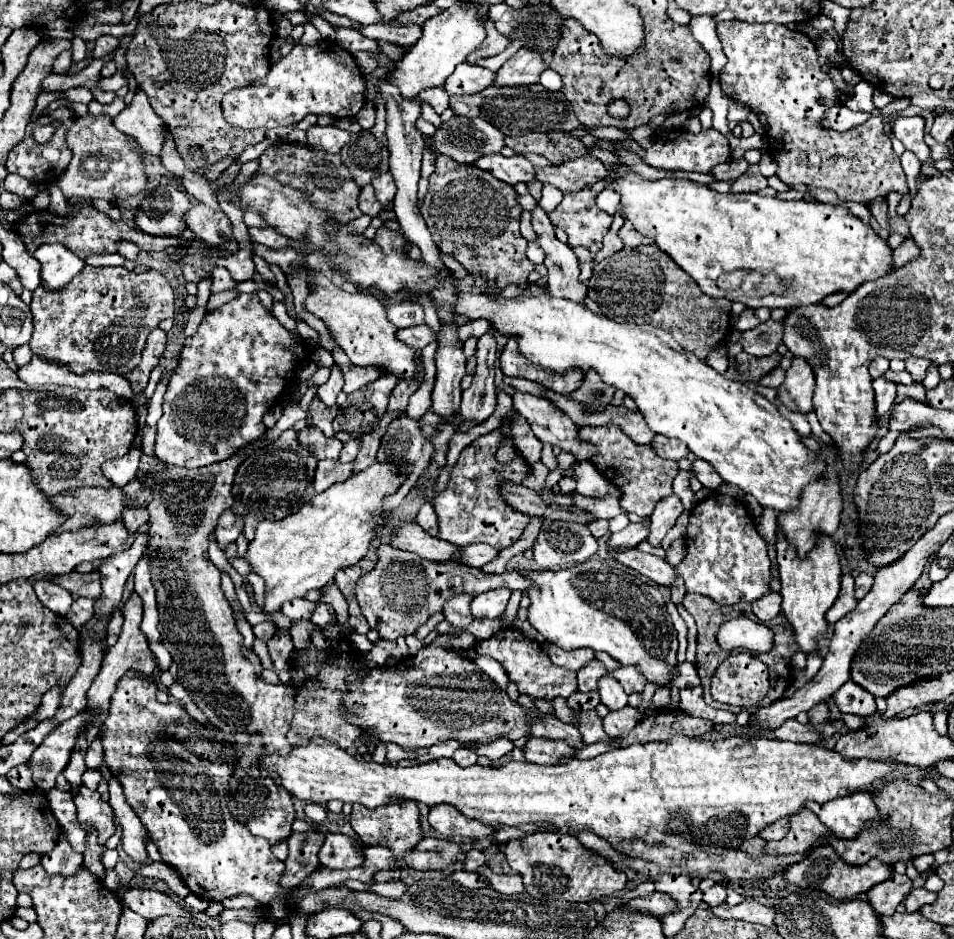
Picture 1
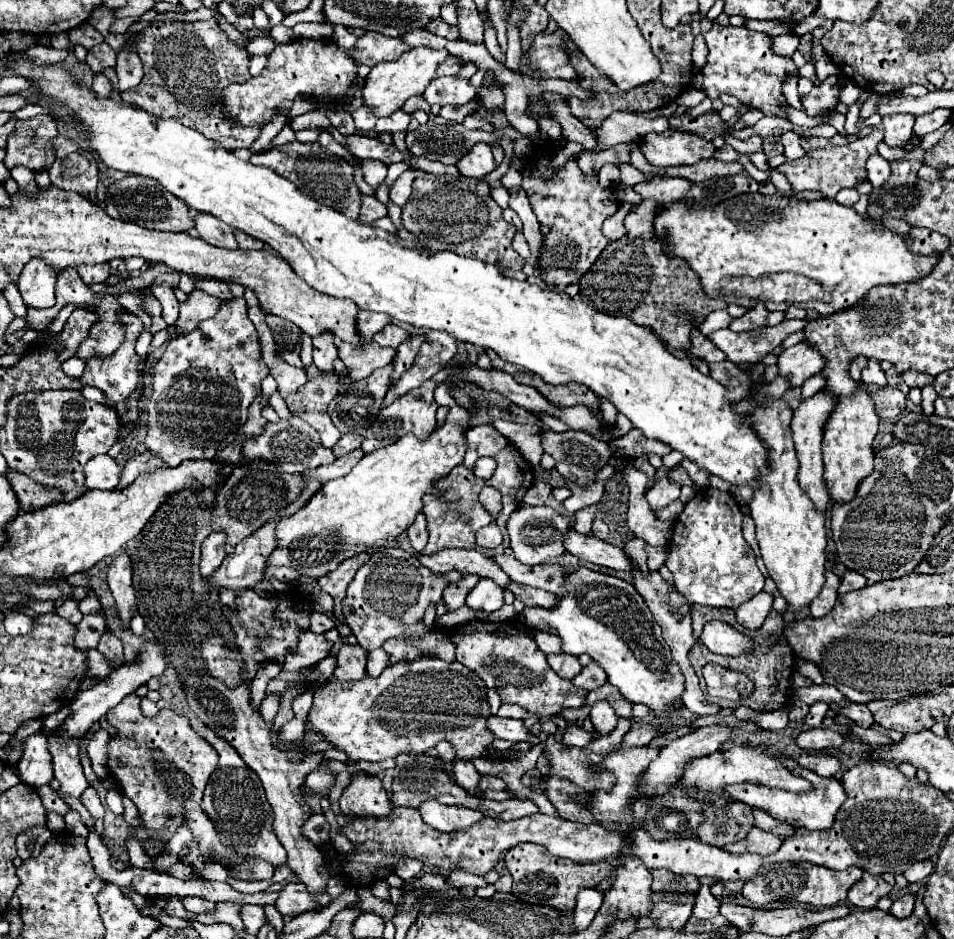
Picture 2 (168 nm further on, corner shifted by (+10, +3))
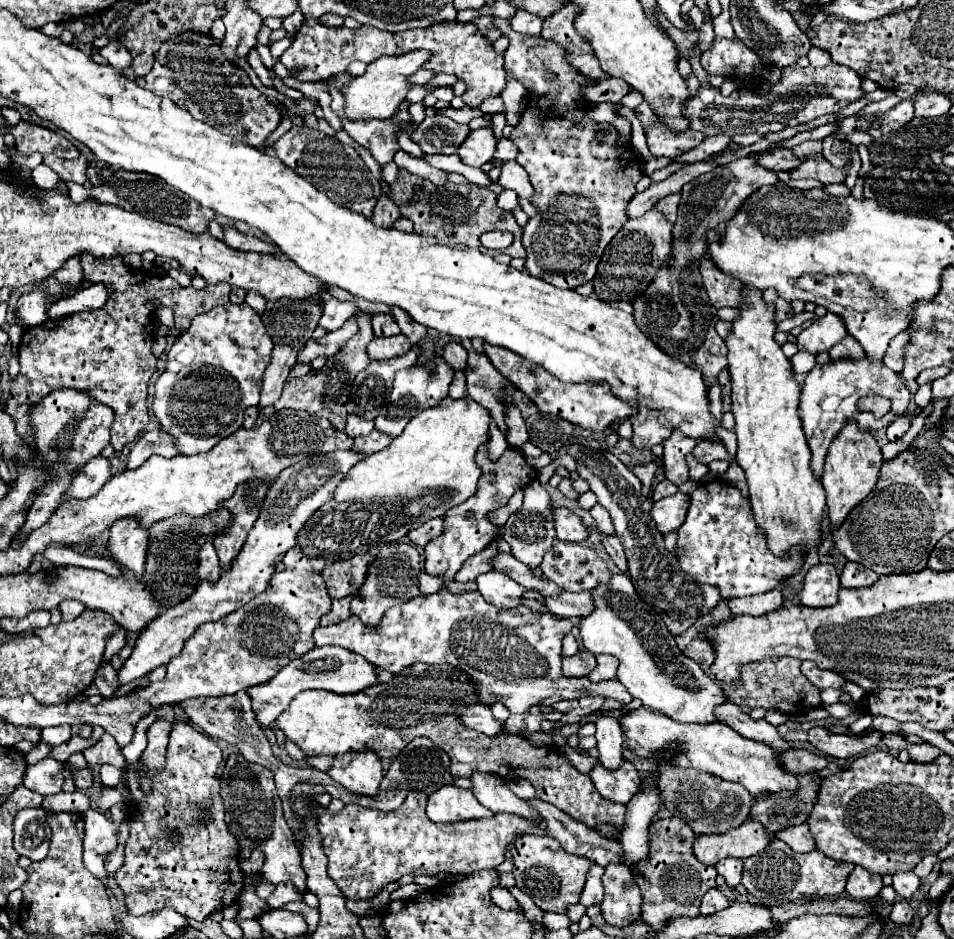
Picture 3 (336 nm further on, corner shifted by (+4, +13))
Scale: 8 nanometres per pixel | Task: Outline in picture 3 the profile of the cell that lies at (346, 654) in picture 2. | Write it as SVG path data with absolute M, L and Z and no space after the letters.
M440 590L428 598L416 596L400 606L388 608L384 618L378 626L362 624L358 616L350 616L348 620L316 628L314 642L316 646L342 646L350 652L356 652L368 662L390 670L394 674L400 674L404 668L424 662L424 664L450 664L462 672L468 674L468 678L476 684L476 696L478 702L484 706L492 706L494 702L502 702L512 714L524 714L530 710L530 706L542 704L548 696L558 694L564 700L574 700L582 696L602 696L602 698L614 698L620 700L624 706L632 702L630 692L614 678L608 682L592 684L588 678L566 678L560 672L560 660L562 660L562 638L572 630L572 622L564 618L554 618L554 614L534 614L530 608L520 606L512 610L500 610L492 604L488 604L480 592L462 592L462 594L450 594L448 590Z

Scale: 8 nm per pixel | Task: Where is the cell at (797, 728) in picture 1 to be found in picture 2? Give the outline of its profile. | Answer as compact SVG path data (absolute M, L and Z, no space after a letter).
M810 728L810 730L802 730L798 736L794 736L796 744L804 750L830 750L830 748L838 748L842 744L842 736L830 728Z

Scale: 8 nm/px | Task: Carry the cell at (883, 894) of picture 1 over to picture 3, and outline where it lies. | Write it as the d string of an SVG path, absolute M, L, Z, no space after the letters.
M854 868L846 882L846 894L856 900L868 900L882 890L882 876L876 876L864 868Z

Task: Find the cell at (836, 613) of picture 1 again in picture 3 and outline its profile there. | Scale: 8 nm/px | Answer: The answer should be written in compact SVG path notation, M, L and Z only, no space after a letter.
M818 564L806 572L804 586L798 592L800 604L810 608L834 606L838 602L840 580L832 564Z

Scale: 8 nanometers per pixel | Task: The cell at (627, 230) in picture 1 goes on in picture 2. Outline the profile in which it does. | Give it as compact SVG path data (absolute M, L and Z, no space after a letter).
M642 200L638 206L632 206L632 210L626 214L624 226L628 238L654 238L652 220L658 210L658 204L654 200Z

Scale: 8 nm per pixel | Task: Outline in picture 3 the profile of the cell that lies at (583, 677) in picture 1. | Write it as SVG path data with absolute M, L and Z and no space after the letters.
M596 656L596 660L598 660L598 666L588 676L592 682L602 682L602 680L616 678L618 660L614 656Z

